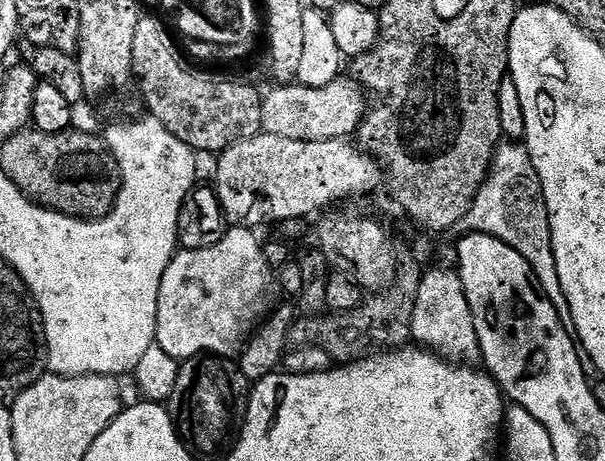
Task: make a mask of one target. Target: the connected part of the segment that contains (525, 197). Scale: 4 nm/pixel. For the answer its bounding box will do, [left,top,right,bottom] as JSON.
[463,141,572,328]

